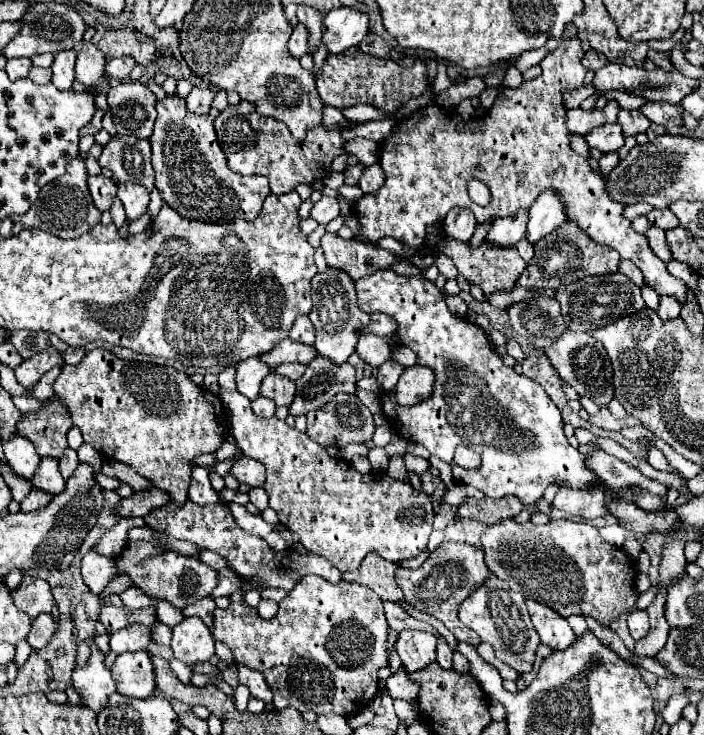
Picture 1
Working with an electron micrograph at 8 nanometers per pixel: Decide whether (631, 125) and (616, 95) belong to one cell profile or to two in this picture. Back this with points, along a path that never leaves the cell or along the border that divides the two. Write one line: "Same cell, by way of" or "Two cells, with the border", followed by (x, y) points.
Two cells, with the border (621, 110), (640, 110)

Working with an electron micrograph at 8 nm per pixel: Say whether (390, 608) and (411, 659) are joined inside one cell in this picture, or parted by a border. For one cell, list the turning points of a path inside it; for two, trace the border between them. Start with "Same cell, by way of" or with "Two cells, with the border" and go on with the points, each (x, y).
Two cells, with the border (399, 634), (400, 631), (406, 631), (406, 629), (416, 631), (427, 631), (428, 633), (432, 633), (437, 639)

